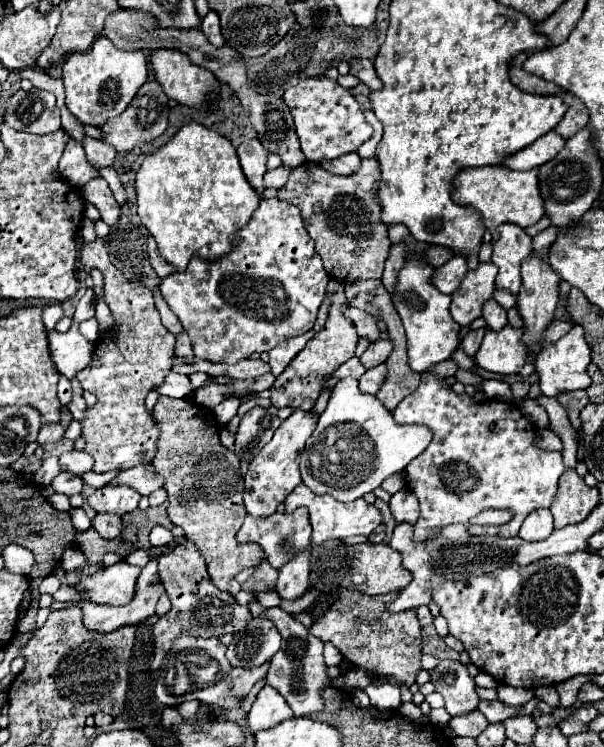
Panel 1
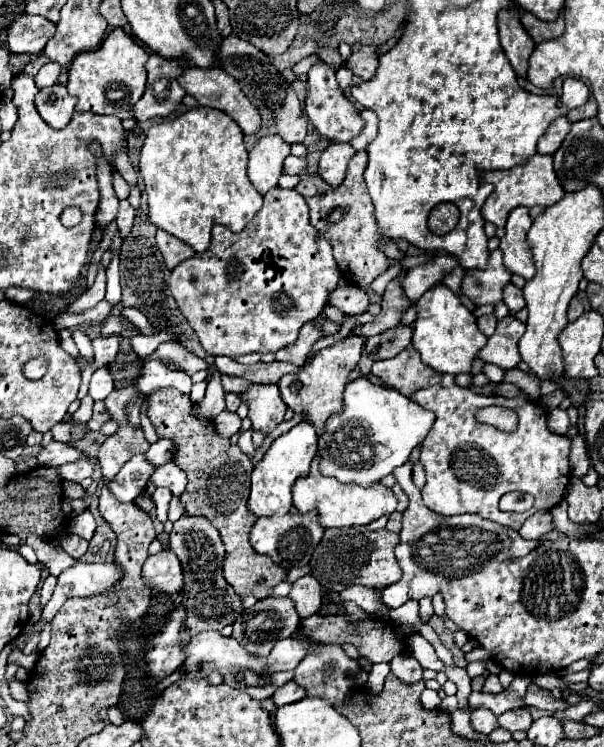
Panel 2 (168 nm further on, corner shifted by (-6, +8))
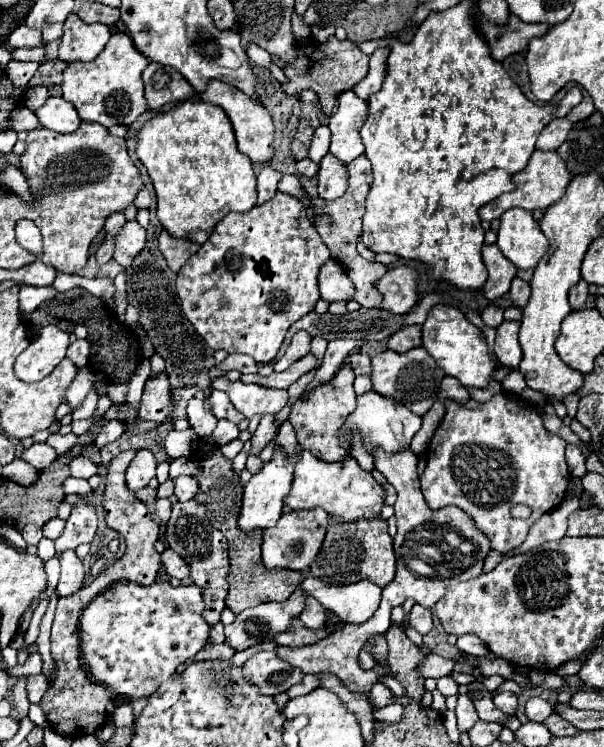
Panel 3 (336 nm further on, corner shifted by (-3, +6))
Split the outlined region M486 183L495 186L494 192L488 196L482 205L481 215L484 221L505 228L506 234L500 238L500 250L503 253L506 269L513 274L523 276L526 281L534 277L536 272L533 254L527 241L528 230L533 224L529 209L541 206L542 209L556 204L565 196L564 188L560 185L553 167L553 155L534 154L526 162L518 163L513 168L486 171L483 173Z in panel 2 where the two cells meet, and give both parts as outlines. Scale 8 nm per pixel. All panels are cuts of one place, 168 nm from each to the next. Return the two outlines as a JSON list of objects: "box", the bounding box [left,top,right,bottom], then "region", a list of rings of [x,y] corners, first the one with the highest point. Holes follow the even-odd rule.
[{"box":[481,153,565,228],"region":[[[536,153],[526,162],[518,163],[513,168],[486,171],[486,173],[483,173],[483,179],[486,183],[492,183],[495,188],[482,205],[481,215],[484,217],[484,221],[487,220],[498,228],[506,227],[510,212],[517,206],[526,206],[529,209],[534,206],[541,206],[544,209],[556,204],[565,196],[564,188],[560,185],[554,171],[553,155]]]},{"box":[500,206,536,281],"region":[[[517,206],[507,219],[506,234],[500,238],[500,250],[503,253],[506,269],[513,274],[523,276],[526,281],[536,272],[533,254],[527,241],[528,230],[533,224],[529,208]]]}]

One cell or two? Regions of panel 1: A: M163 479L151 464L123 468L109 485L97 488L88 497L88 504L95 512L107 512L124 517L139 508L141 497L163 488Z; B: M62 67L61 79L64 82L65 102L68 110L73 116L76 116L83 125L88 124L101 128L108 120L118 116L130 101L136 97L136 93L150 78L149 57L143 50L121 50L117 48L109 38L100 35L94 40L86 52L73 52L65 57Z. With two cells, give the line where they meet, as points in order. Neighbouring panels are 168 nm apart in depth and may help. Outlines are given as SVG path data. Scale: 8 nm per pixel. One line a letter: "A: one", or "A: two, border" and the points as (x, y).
A: two, border (109, 485), (127, 485), (132, 487), (141, 496)
B: one

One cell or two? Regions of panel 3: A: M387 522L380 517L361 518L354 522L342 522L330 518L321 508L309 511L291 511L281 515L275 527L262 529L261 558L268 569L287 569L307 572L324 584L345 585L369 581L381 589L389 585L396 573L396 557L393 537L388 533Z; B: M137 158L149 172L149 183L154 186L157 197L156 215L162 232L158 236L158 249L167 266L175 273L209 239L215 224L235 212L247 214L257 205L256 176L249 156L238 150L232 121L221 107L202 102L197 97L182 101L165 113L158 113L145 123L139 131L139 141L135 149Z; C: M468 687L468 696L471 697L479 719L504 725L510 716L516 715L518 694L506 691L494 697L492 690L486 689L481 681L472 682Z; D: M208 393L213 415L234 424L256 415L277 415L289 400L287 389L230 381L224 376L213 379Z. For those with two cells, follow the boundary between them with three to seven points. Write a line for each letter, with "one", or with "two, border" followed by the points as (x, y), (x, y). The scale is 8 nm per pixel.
A: two, border (331, 518), (327, 522), (321, 547), (306, 569), (307, 571)
B: two, border (162, 229), (164, 228), (172, 236), (193, 240), (199, 245)
C: two, border (494, 697), (493, 704), (500, 711), (510, 715)
D: two, border (211, 388), (220, 389), (244, 417)

